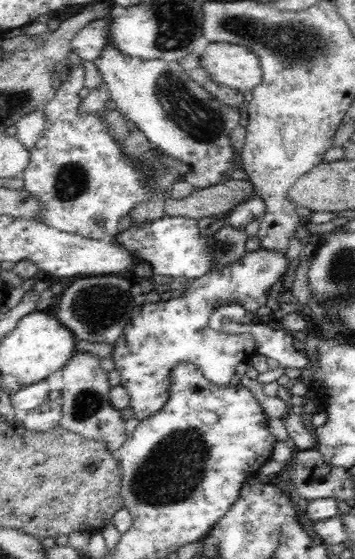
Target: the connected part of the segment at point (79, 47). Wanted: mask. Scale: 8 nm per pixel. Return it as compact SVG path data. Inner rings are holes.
M110 17L101 18L89 22L87 26L77 32L77 36L70 42L70 51L79 56L84 62L95 61L99 56L105 44L110 41L109 32L111 30Z

